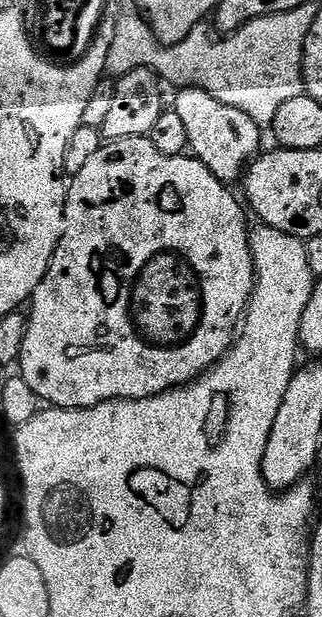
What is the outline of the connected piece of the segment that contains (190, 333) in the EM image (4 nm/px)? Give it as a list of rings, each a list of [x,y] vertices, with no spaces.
[[[150,136],[107,141],[97,155],[85,163],[85,168],[70,178],[63,238],[51,260],[47,279],[37,286],[35,294],[31,296],[31,313],[27,317],[27,330],[17,362],[18,372],[25,383],[33,387],[40,402],[57,409],[88,409],[106,401],[145,399],[199,380],[227,354],[247,312],[247,304],[251,302],[251,292],[255,290],[255,264],[251,254],[248,214],[241,201],[239,206],[238,199],[227,189],[230,188],[218,181],[213,171],[209,171],[209,167],[205,167],[205,163],[201,163],[194,155],[165,155],[153,147]]]

